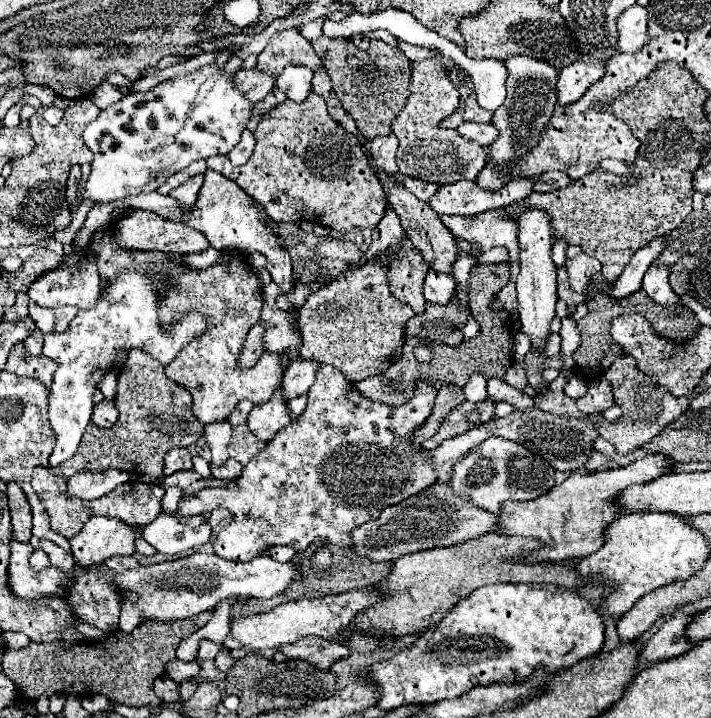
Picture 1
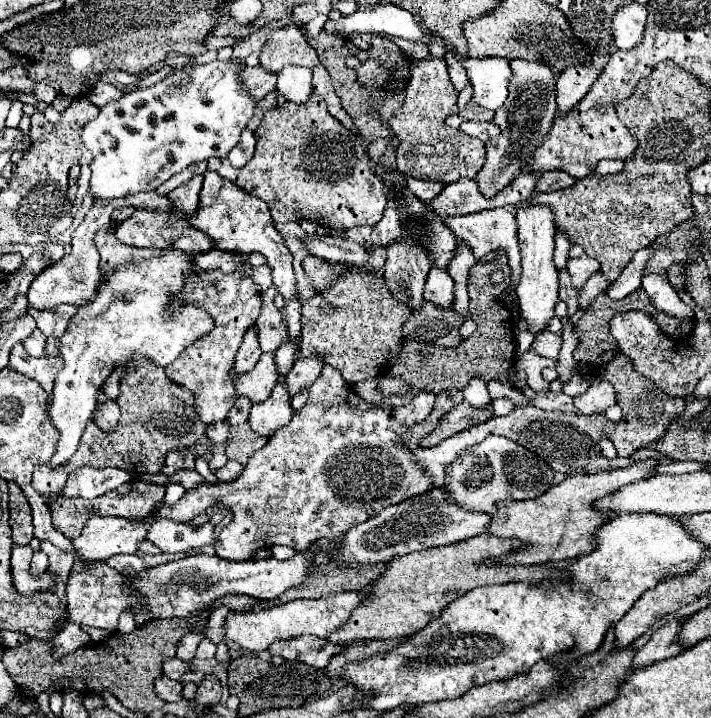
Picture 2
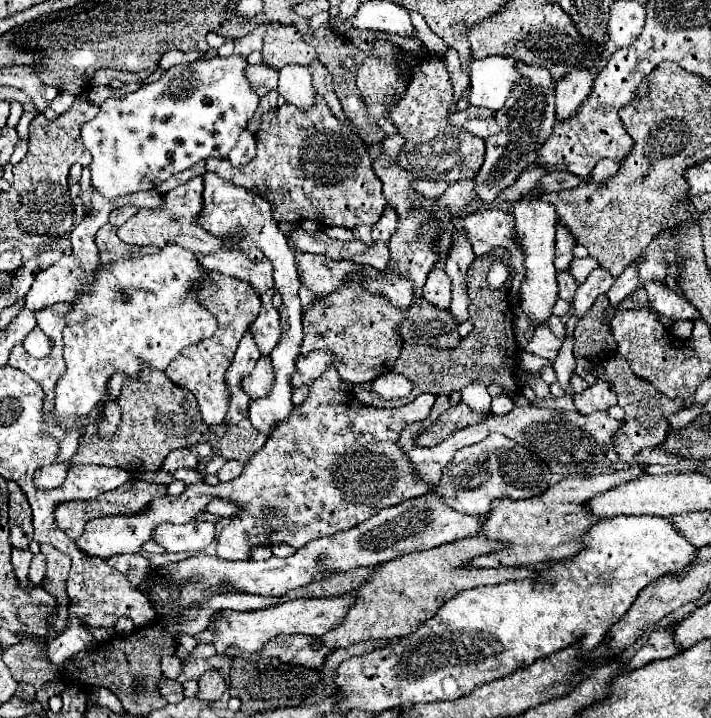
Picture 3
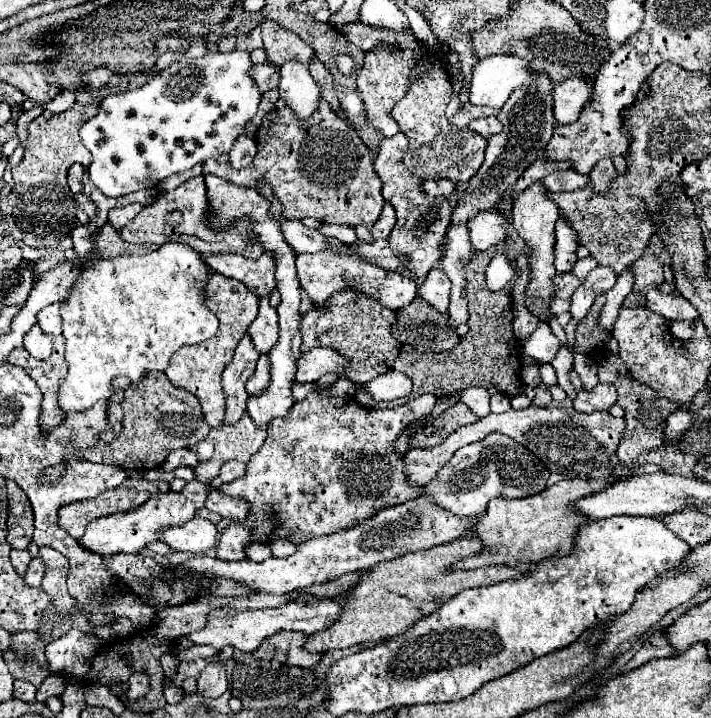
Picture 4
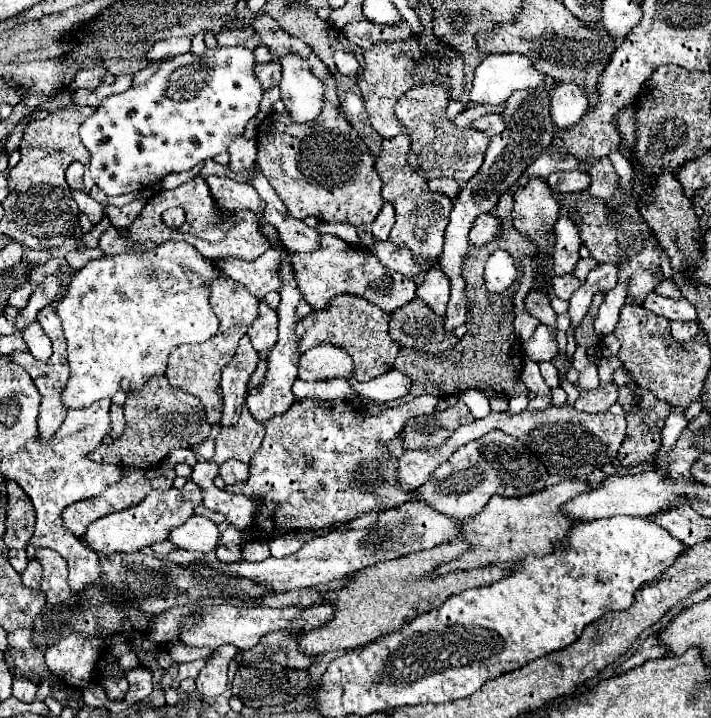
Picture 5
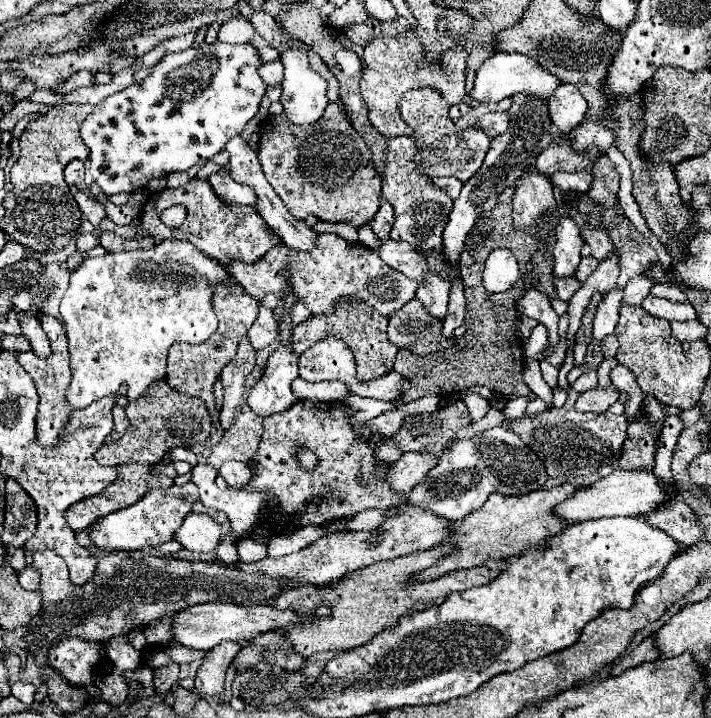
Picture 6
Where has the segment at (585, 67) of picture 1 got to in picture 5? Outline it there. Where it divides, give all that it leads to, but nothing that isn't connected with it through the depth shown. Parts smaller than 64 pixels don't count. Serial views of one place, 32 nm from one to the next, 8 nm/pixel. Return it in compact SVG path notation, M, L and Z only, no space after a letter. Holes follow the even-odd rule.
M558 84L550 92L550 114L554 124L564 130L572 128L588 112L588 102L584 92L576 84Z

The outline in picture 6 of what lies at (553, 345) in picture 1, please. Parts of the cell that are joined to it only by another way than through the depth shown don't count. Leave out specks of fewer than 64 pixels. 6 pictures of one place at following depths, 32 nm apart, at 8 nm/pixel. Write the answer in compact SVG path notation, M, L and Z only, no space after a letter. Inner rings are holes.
M538 324L538 326L534 326L532 332L530 332L530 338L528 338L528 342L526 342L524 354L526 354L528 358L538 360L538 354L540 354L540 350L546 348L546 344L548 344L548 332L546 332L546 328L544 328L542 324Z

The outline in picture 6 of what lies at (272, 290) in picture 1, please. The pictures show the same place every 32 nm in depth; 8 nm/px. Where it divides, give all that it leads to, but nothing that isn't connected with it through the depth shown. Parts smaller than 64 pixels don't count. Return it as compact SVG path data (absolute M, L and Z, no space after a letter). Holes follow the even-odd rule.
M260 306L260 314L258 314L256 322L254 322L254 324L252 324L252 328L248 330L250 344L254 346L254 350L266 348L268 344L272 344L272 342L274 342L276 332L278 332L278 326L276 326L276 320L274 320L272 310L268 310L268 308Z

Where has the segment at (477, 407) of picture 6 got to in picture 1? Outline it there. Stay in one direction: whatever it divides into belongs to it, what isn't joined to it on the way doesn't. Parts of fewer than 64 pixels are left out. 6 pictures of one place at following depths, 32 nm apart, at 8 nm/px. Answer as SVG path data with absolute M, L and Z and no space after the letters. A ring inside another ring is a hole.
M474 374L470 376L468 384L464 386L464 396L468 402L484 402L488 400L488 392L486 392L486 378L482 374Z

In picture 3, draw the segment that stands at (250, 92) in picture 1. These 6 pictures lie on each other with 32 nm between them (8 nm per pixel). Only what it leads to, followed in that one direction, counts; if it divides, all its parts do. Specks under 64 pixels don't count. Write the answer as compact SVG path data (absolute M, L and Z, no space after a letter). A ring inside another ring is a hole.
M256 64L256 66L246 68L246 76L248 76L252 88L258 92L258 96L264 96L266 92L270 92L278 86L278 70L268 68L266 64Z

